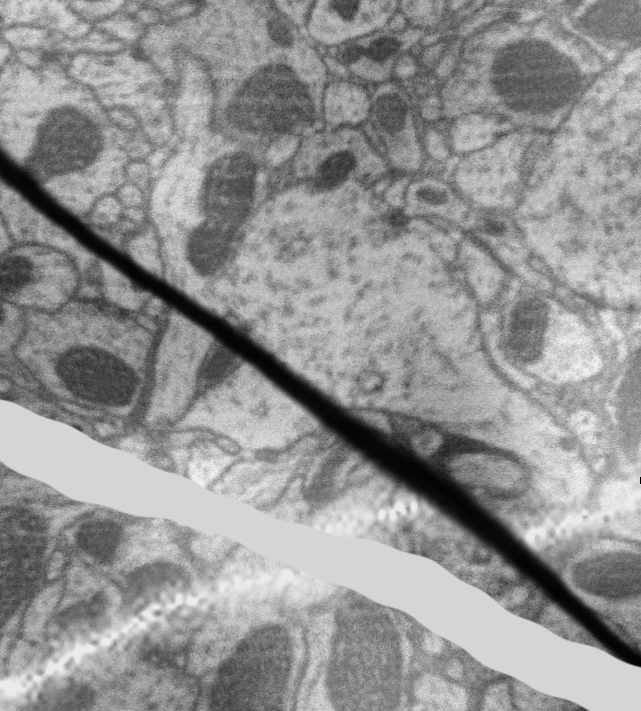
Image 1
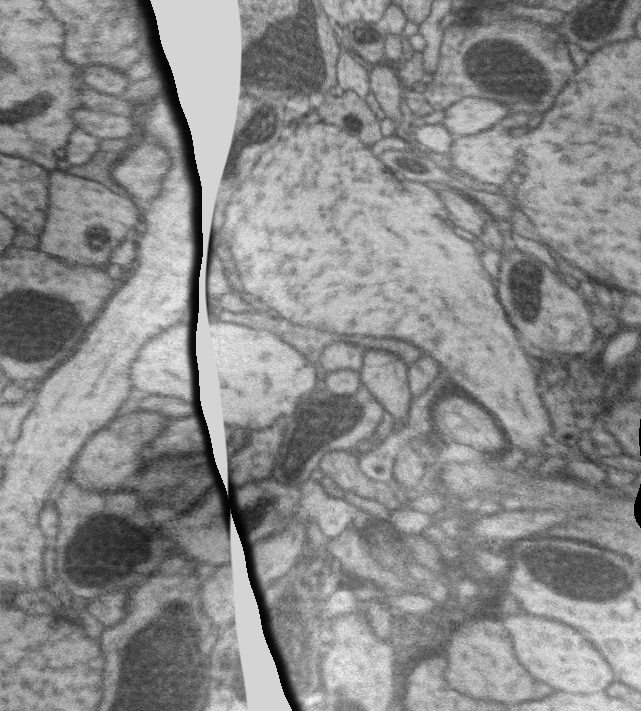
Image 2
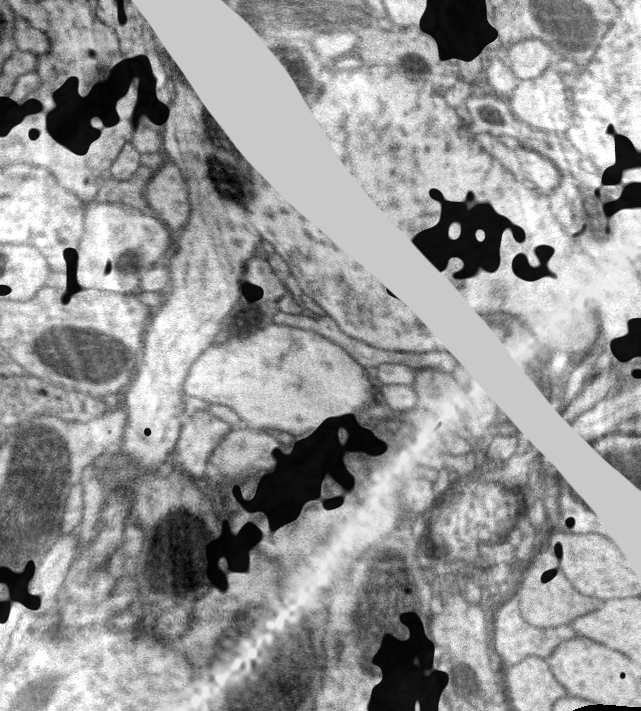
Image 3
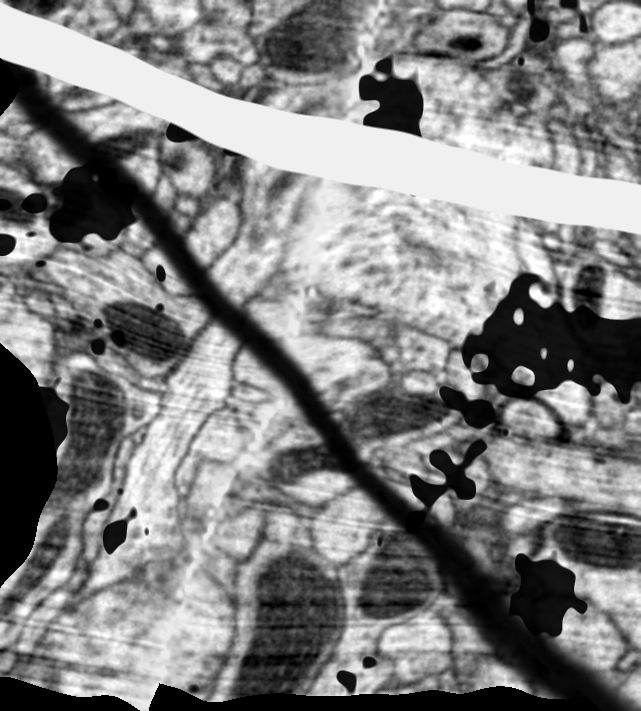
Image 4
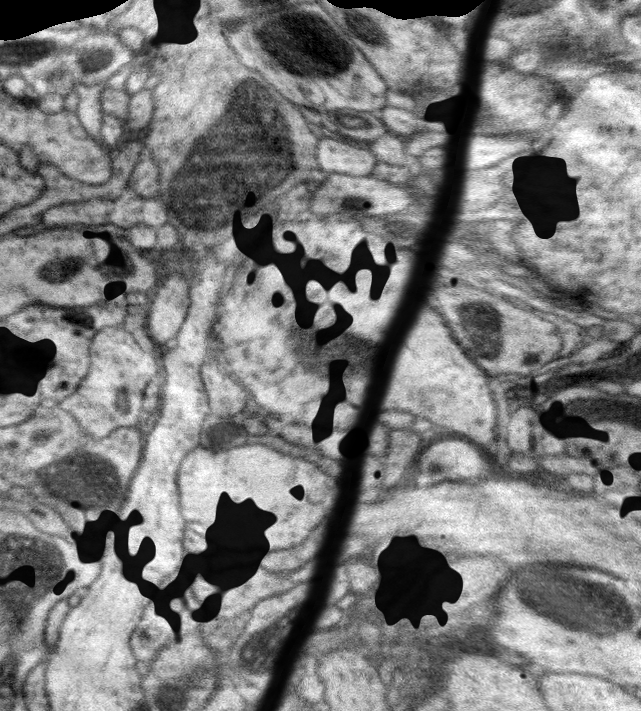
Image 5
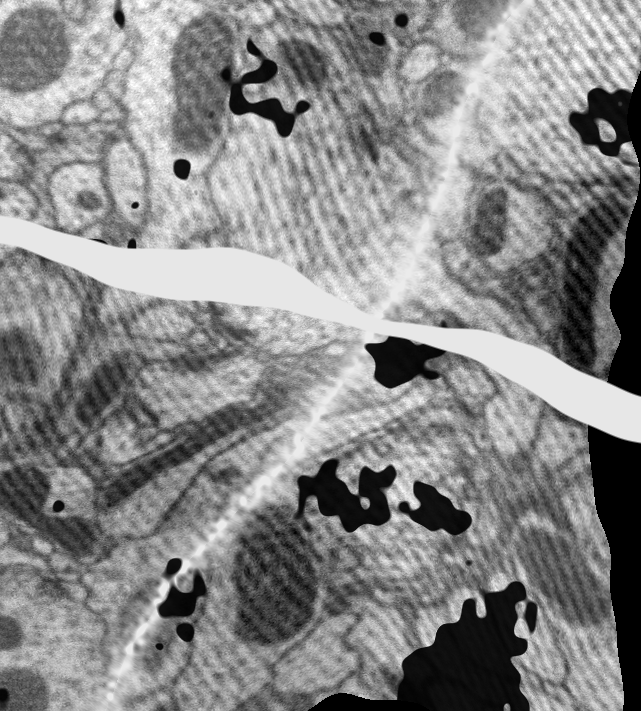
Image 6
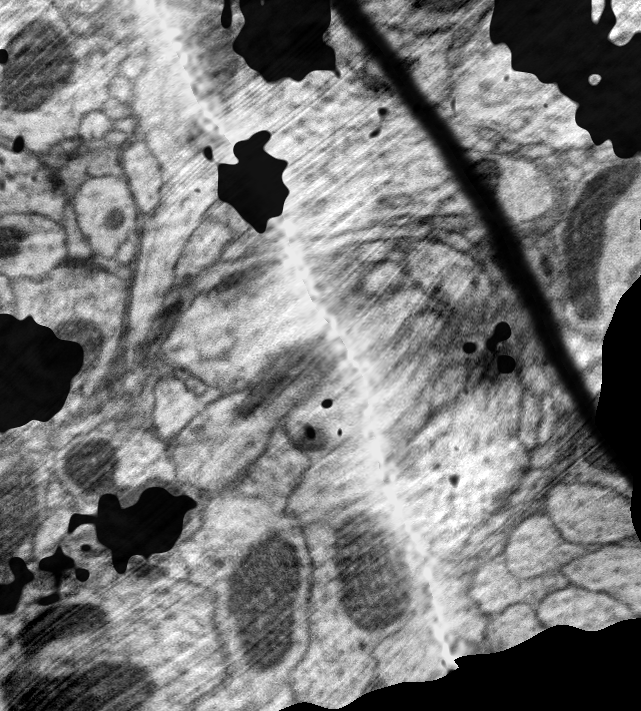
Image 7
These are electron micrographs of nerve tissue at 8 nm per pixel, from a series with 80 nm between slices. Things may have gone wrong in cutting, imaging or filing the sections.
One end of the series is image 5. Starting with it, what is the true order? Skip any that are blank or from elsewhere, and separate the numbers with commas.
5, 4, 2, 3, 1, 7, 6

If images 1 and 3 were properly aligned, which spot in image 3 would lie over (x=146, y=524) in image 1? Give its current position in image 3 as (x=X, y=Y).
(x=161, y=456)

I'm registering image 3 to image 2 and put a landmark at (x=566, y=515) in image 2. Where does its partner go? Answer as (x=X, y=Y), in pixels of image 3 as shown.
(x=628, y=405)

